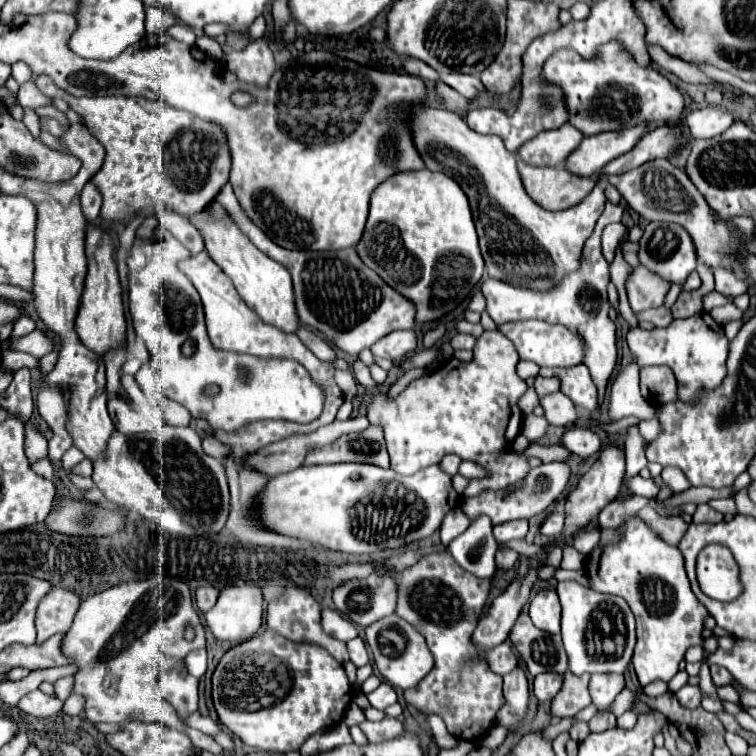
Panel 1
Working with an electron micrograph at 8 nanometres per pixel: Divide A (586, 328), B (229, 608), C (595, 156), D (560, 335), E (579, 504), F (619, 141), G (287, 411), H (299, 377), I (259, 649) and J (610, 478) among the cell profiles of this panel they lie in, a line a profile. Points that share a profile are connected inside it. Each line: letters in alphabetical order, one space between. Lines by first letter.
A
B
C F
D
E J
G H
I

